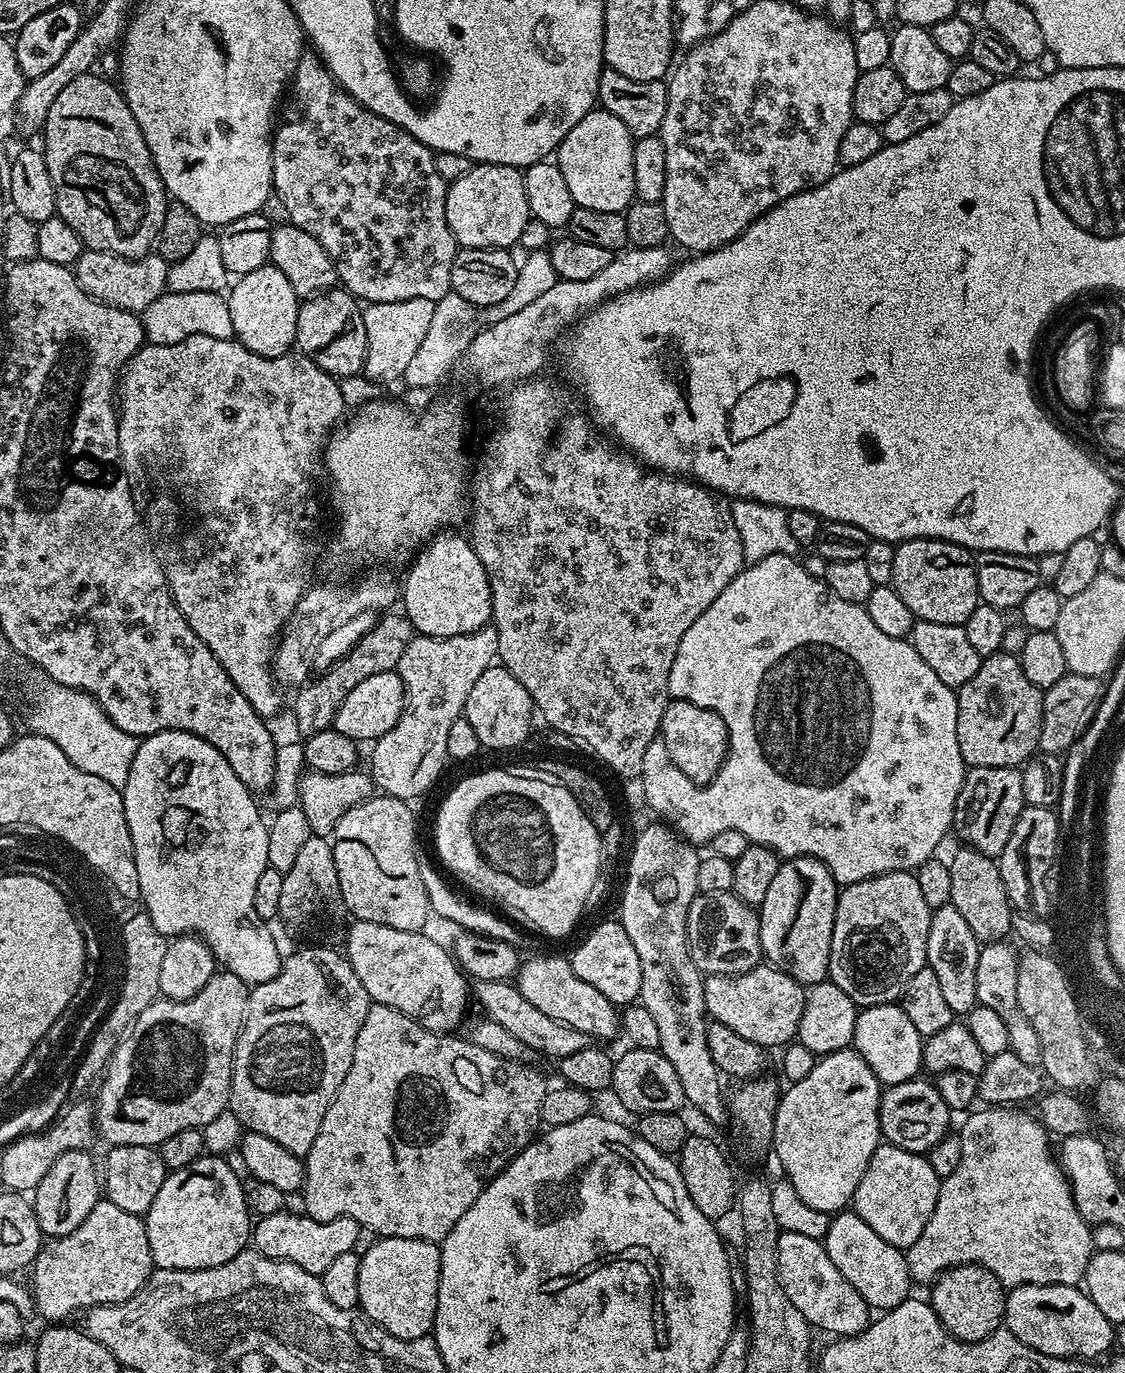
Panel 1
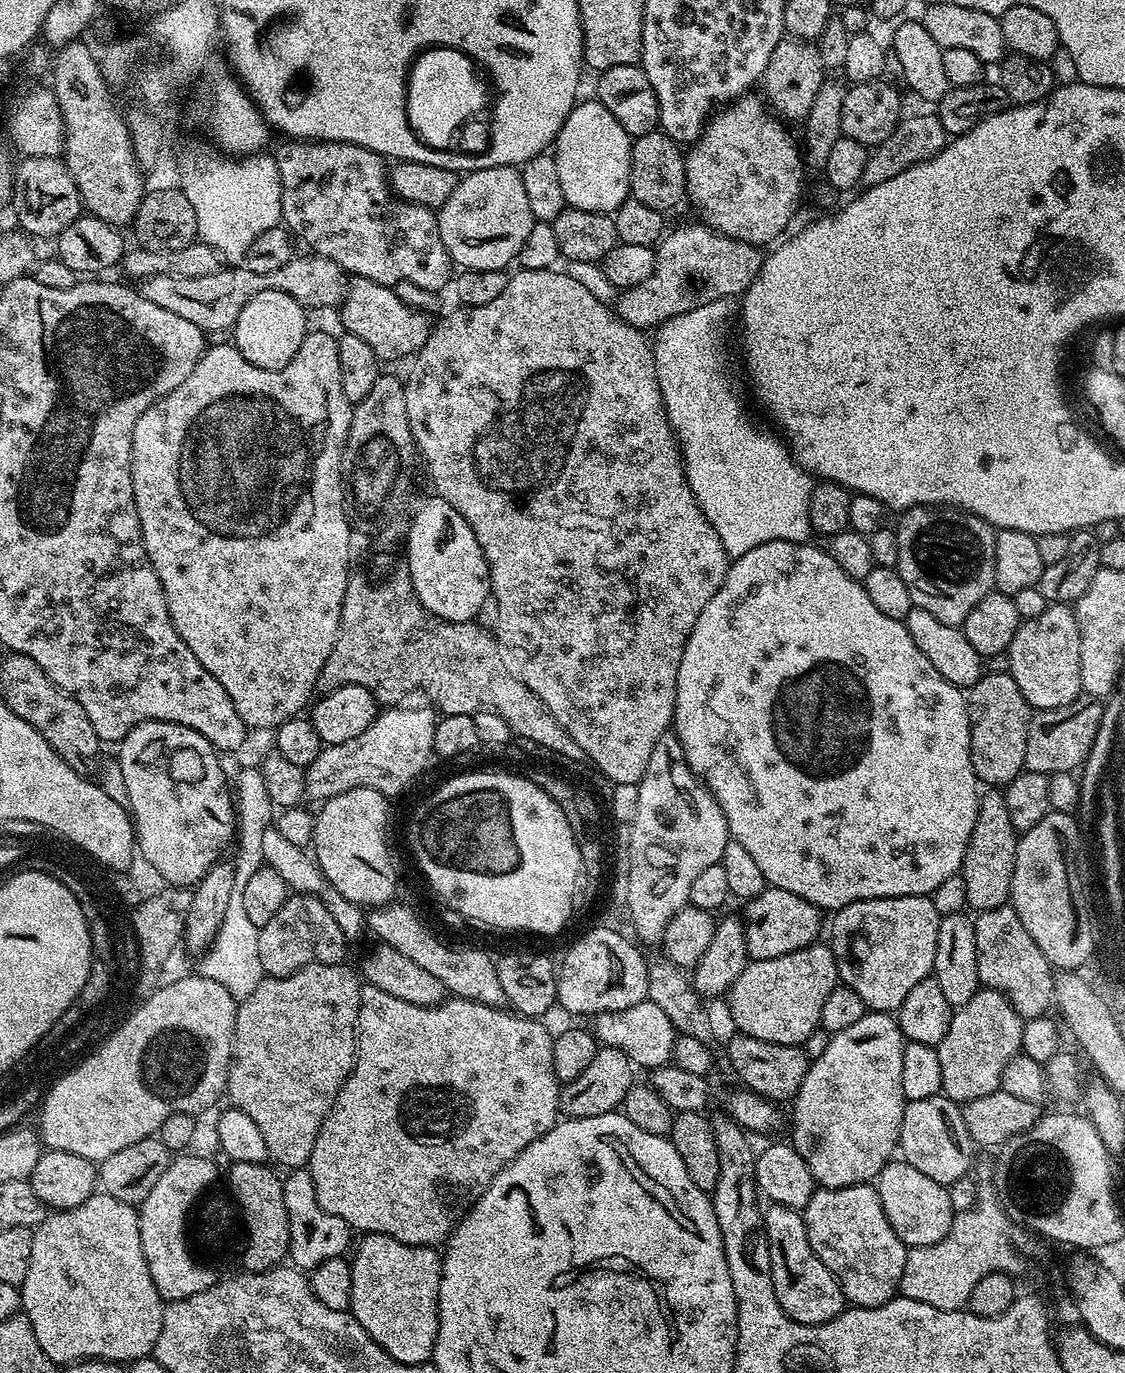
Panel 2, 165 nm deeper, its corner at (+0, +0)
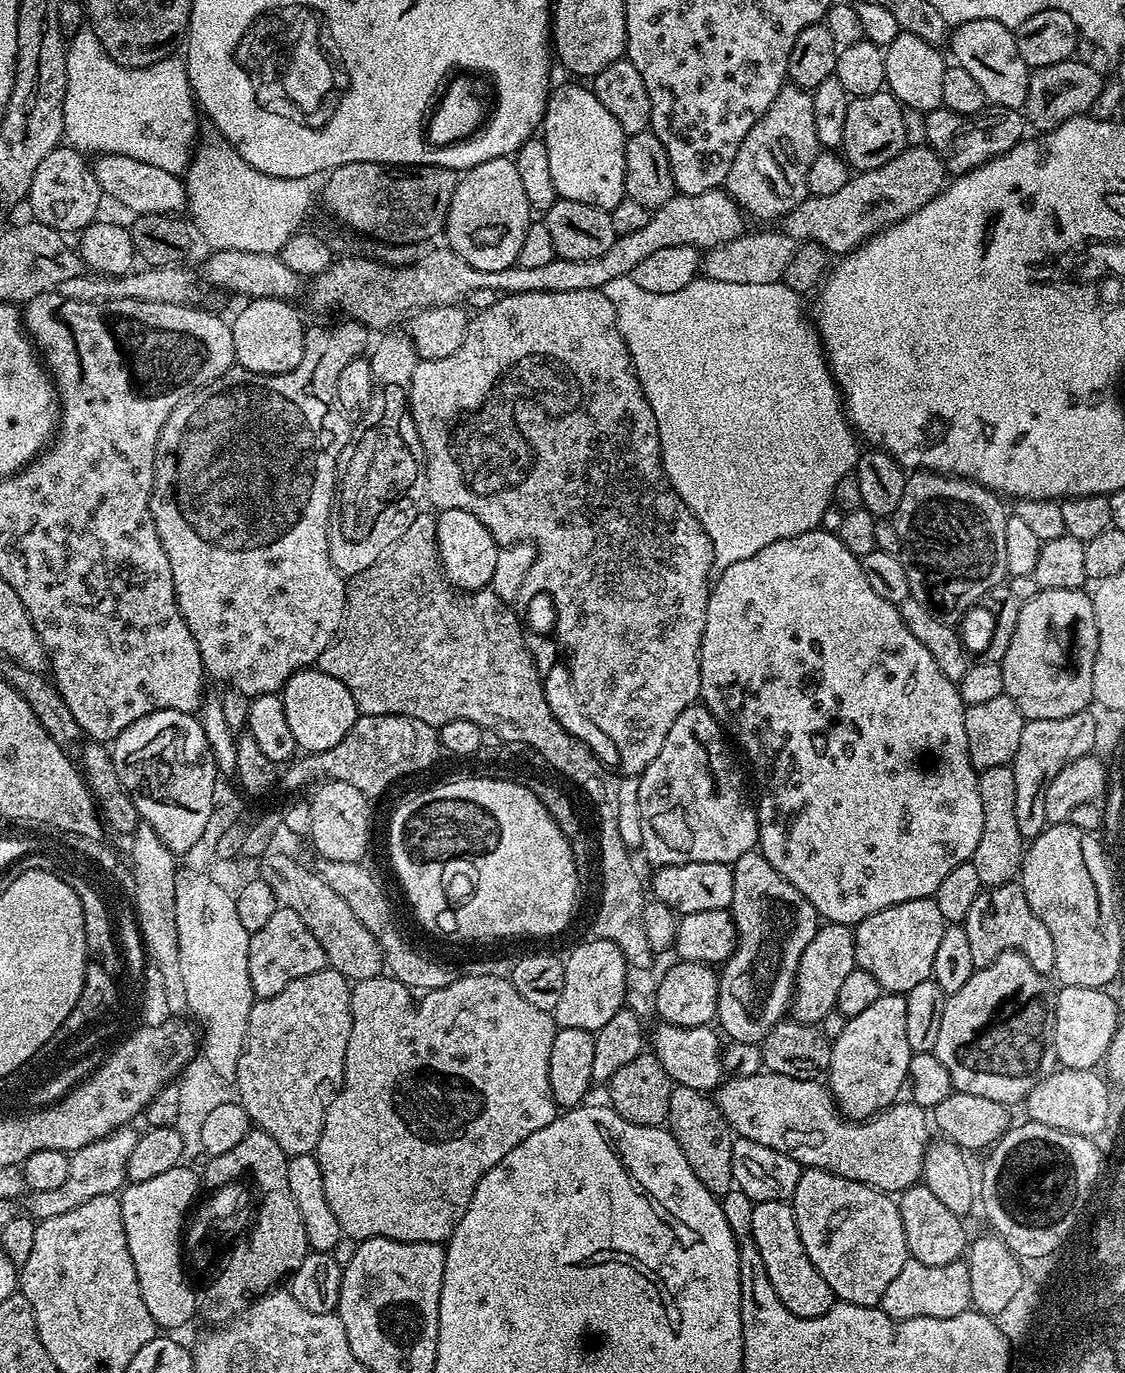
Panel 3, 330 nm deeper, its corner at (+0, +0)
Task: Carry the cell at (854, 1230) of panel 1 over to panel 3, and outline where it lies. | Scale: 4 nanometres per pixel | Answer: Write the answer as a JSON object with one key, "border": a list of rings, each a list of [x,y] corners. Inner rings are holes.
{"border":[[[804,1168],[801,1171],[790,1203],[798,1222],[802,1246],[806,1246],[806,1254],[810,1262],[814,1262],[818,1274],[826,1278],[826,1286],[830,1286],[833,1297],[845,1304],[877,1307],[890,1282],[898,1278],[902,1266],[910,1259],[899,1203],[889,1193],[880,1192],[869,1184],[847,1180],[817,1168]]]}

